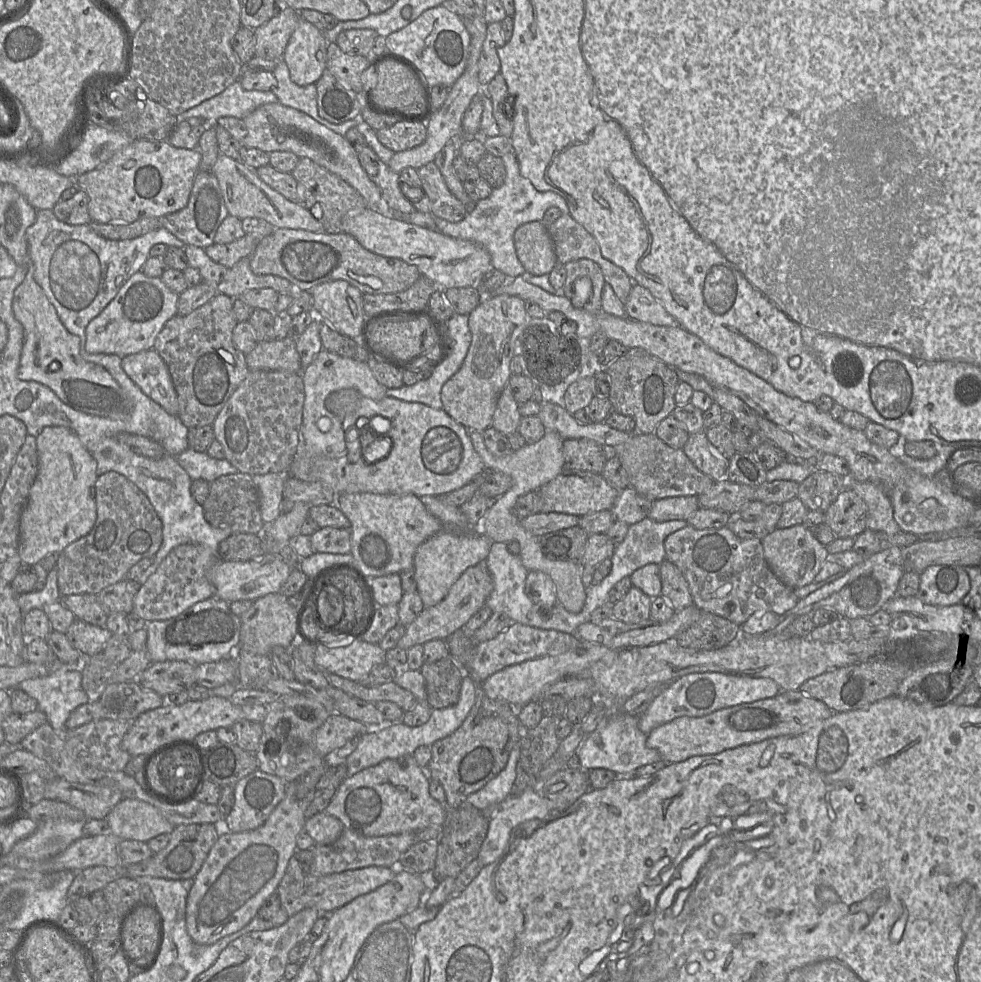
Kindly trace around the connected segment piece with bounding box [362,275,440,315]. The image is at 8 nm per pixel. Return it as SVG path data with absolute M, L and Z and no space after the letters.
M421 275L407 290L391 294L363 294L365 315L381 310L418 311L428 309L431 295L440 289L430 278Z

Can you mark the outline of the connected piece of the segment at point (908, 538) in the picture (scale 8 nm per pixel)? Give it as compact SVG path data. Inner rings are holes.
M866 529L854 538L852 550L867 558L893 546L907 547L917 540L918 536L909 532L899 531L896 534L888 535L882 531Z

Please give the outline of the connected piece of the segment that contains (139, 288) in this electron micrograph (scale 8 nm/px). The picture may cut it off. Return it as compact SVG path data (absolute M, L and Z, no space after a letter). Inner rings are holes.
M142 271L133 274L104 310L86 327L85 349L92 354L113 354L121 358L153 349L155 339L165 323L177 314L179 294L170 290L159 277L148 277Z

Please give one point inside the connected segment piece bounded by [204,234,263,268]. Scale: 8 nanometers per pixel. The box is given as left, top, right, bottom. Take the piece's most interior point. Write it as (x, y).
(229, 254)

